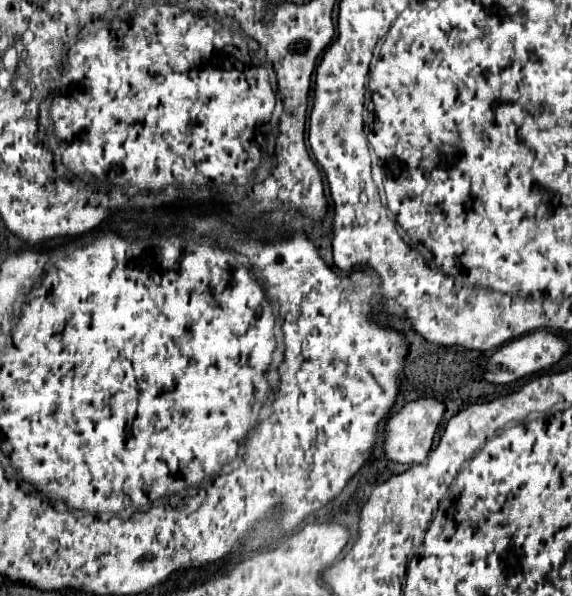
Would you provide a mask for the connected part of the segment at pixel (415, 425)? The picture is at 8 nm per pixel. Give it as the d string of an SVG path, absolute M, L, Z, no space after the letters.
M420 398L414 402L408 402L400 412L396 412L388 422L386 422L386 456L394 462L402 464L420 464L428 458L428 452L432 448L434 434L438 430L438 424L446 412L444 402L436 398Z

